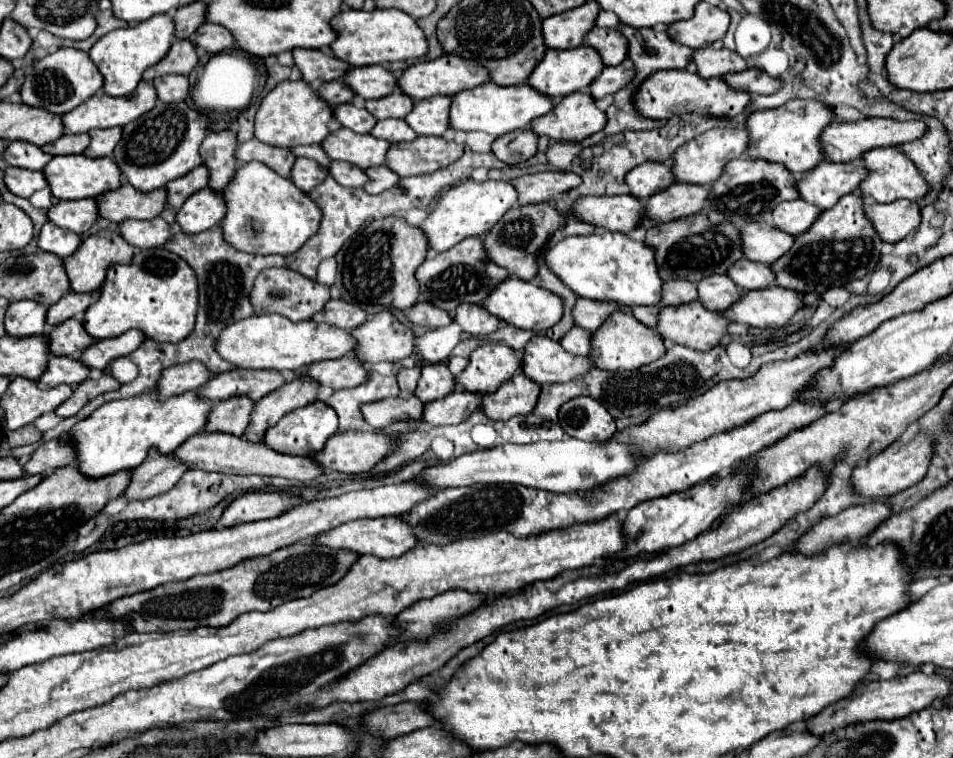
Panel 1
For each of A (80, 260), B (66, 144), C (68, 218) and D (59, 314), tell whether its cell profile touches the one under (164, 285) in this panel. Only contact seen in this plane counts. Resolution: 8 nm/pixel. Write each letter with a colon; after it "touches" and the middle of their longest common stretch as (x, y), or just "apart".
A: touches (115, 264)
B: apart
C: apart
D: touches (92, 304)

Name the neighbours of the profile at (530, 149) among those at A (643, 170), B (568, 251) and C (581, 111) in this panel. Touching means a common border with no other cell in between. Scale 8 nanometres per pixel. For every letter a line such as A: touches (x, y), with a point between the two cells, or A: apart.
A: apart
B: apart
C: touches (533, 131)

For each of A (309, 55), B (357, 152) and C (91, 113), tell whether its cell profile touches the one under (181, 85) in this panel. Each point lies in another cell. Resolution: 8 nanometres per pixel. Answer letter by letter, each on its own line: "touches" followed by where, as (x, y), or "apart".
A: apart
B: apart
C: touches (155, 89)

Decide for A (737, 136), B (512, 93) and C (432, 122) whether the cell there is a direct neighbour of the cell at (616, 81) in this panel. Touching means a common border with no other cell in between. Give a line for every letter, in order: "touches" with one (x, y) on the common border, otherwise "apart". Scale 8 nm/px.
A: apart
B: apart
C: apart

